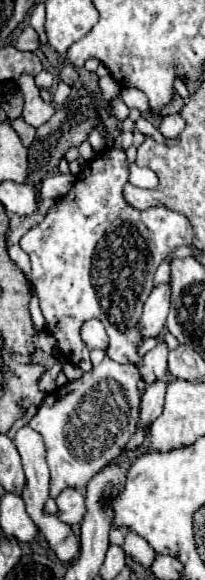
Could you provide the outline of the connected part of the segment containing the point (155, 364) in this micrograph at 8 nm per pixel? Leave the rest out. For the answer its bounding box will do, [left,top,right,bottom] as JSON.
[138,343,168,385]

